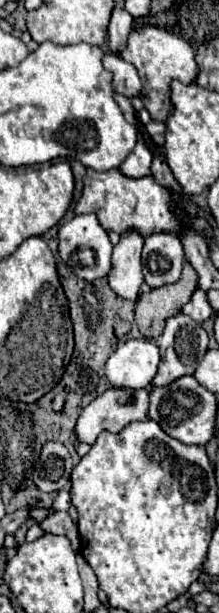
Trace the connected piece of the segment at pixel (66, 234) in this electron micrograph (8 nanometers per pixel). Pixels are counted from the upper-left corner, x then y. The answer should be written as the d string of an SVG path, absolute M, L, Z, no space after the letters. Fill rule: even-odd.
M75 215L71 221L63 223L59 229L59 255L61 259L73 269L79 279L95 281L107 277L113 269L111 265L111 251L113 243L107 237L107 231L101 227L99 219L89 215ZM81 249L91 249L95 253L95 263L89 267L81 267L71 261L73 253Z

